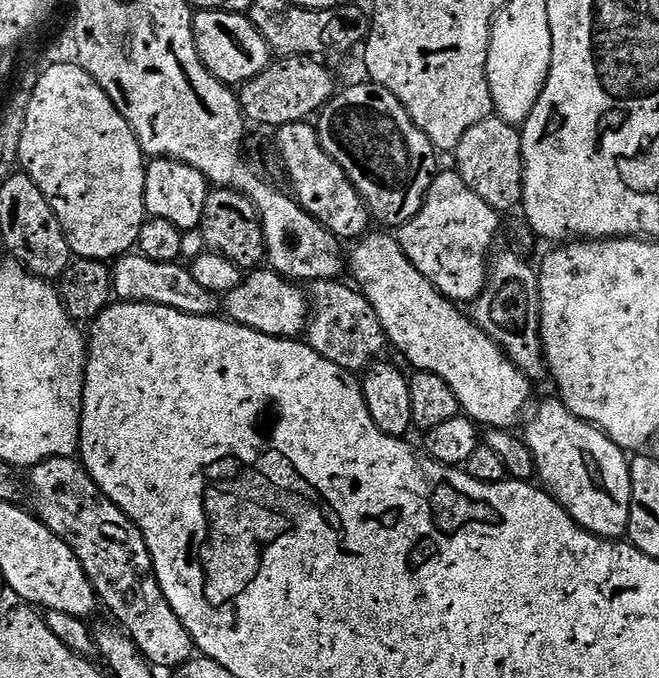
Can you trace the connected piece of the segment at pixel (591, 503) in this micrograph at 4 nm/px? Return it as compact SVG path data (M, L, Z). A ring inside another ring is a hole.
M559 398L548 404L544 412L536 408L534 414L540 420L531 417L536 428L532 426L529 451L532 452L539 483L556 503L567 510L568 516L578 527L607 540L619 541L628 531L627 522L633 504L633 480L624 472L624 465L630 460L620 460L620 453L625 449L616 452L619 446L612 448L614 441L608 444L611 438L604 440L606 433L600 428L592 432L596 425L579 420ZM548 424L552 424L552 428L548 428Z

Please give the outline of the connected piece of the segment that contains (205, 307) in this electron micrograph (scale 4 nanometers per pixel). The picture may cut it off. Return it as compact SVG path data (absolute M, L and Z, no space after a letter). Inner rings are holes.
M131 252L121 257L119 264L120 292L123 299L165 304L184 311L187 315L201 318L215 317L215 312L220 308L221 297L210 290L202 290L202 286L198 286L198 282L194 282L191 271L185 265L183 268L183 263L160 263L141 252Z

